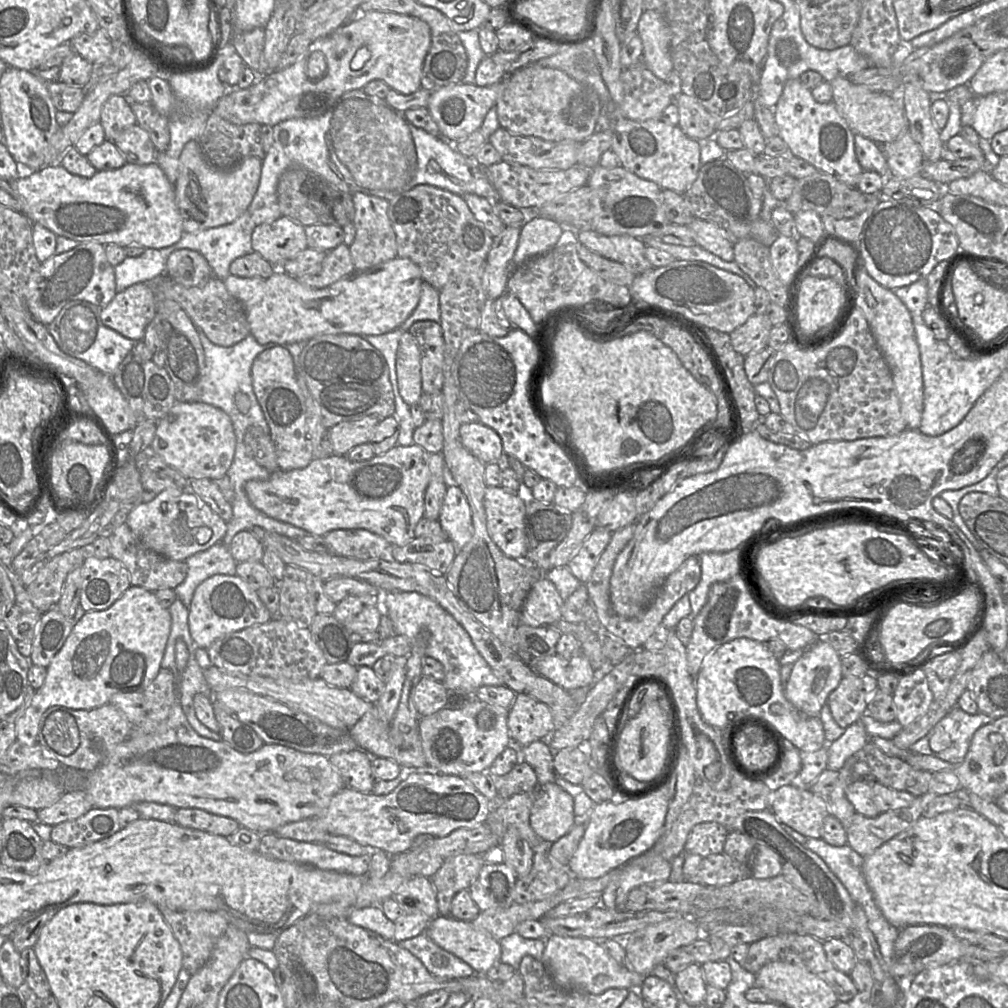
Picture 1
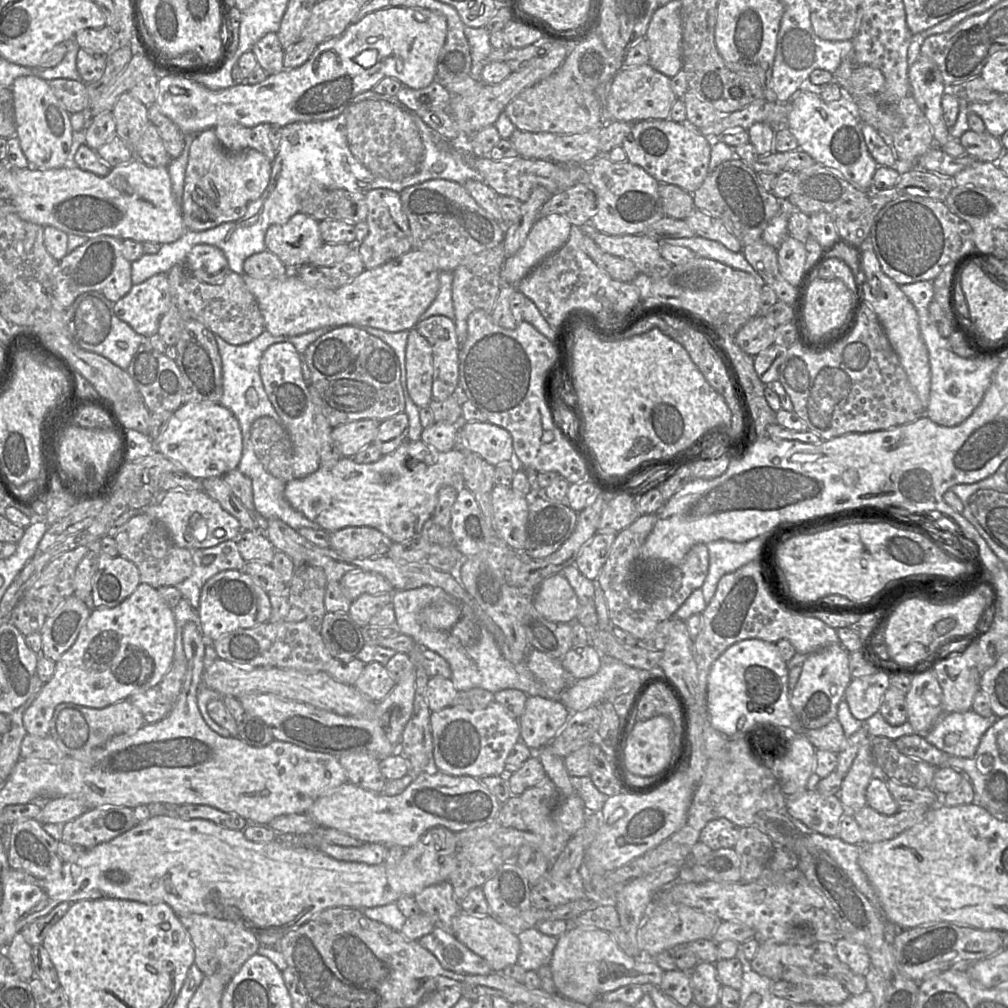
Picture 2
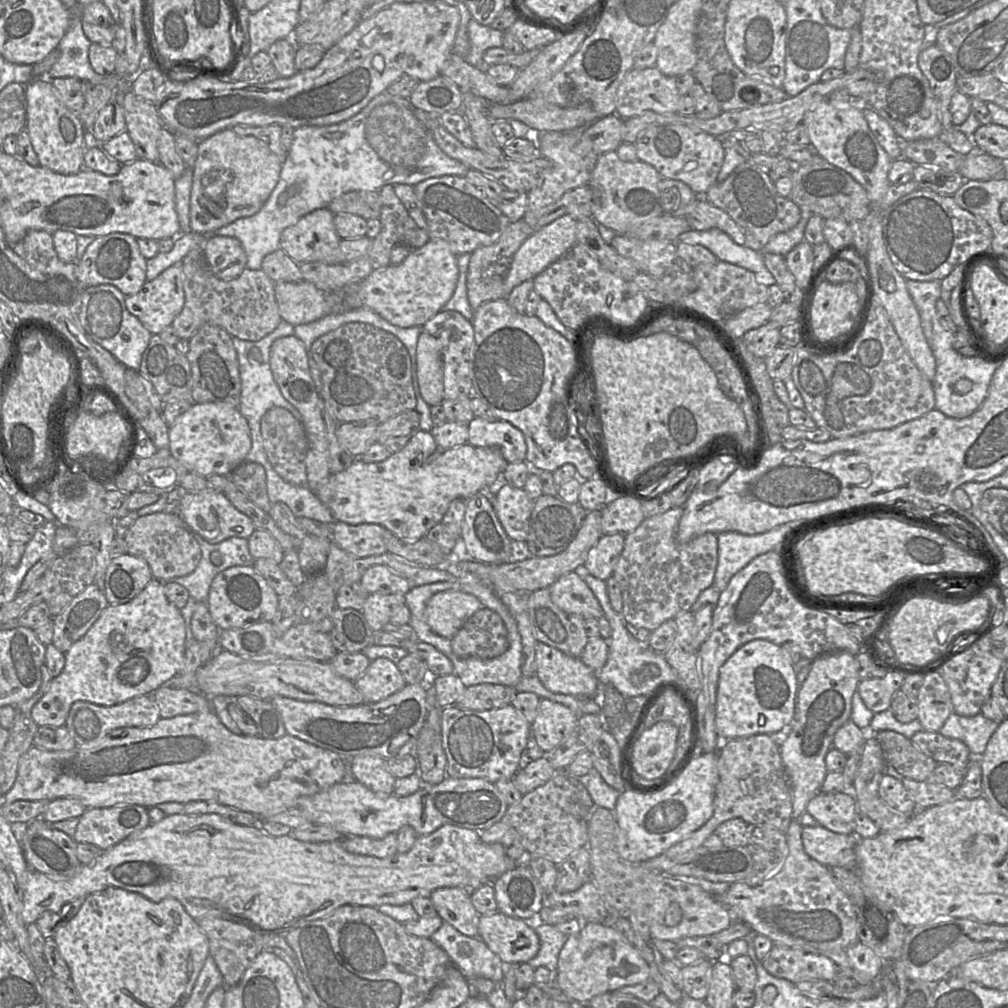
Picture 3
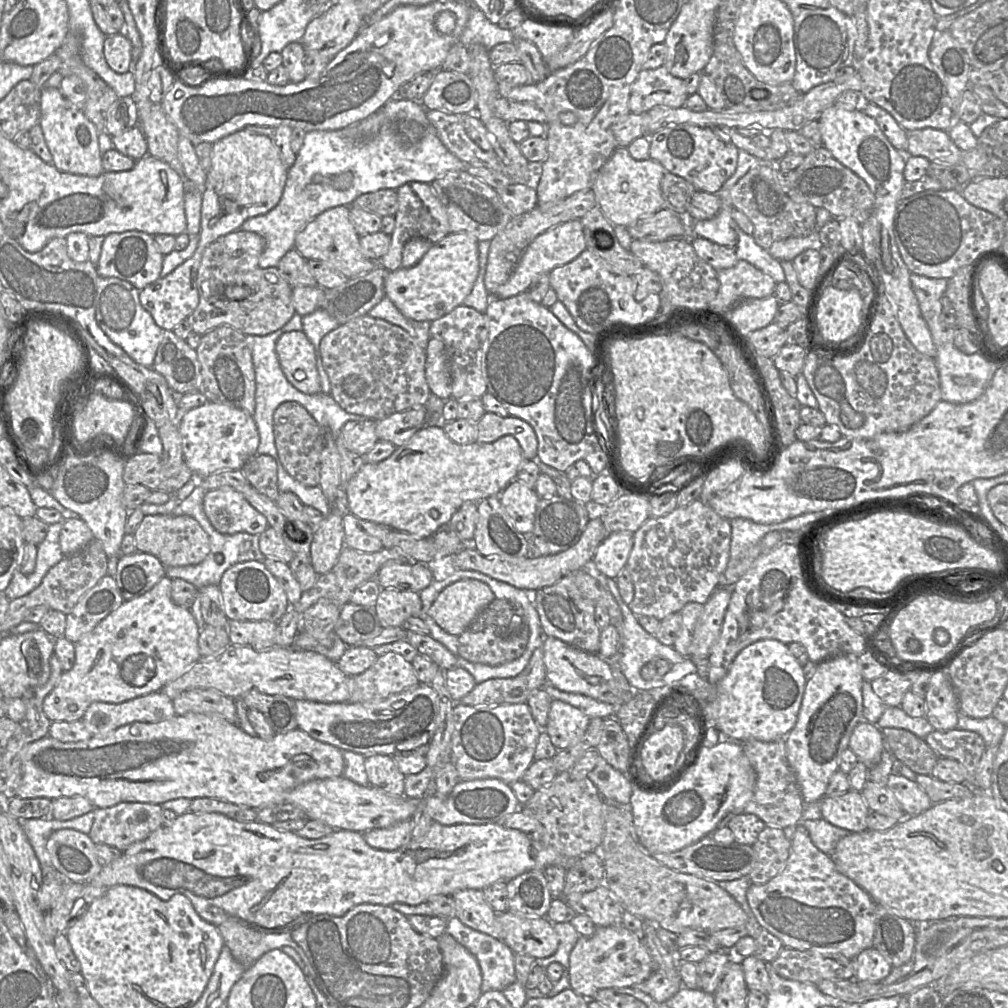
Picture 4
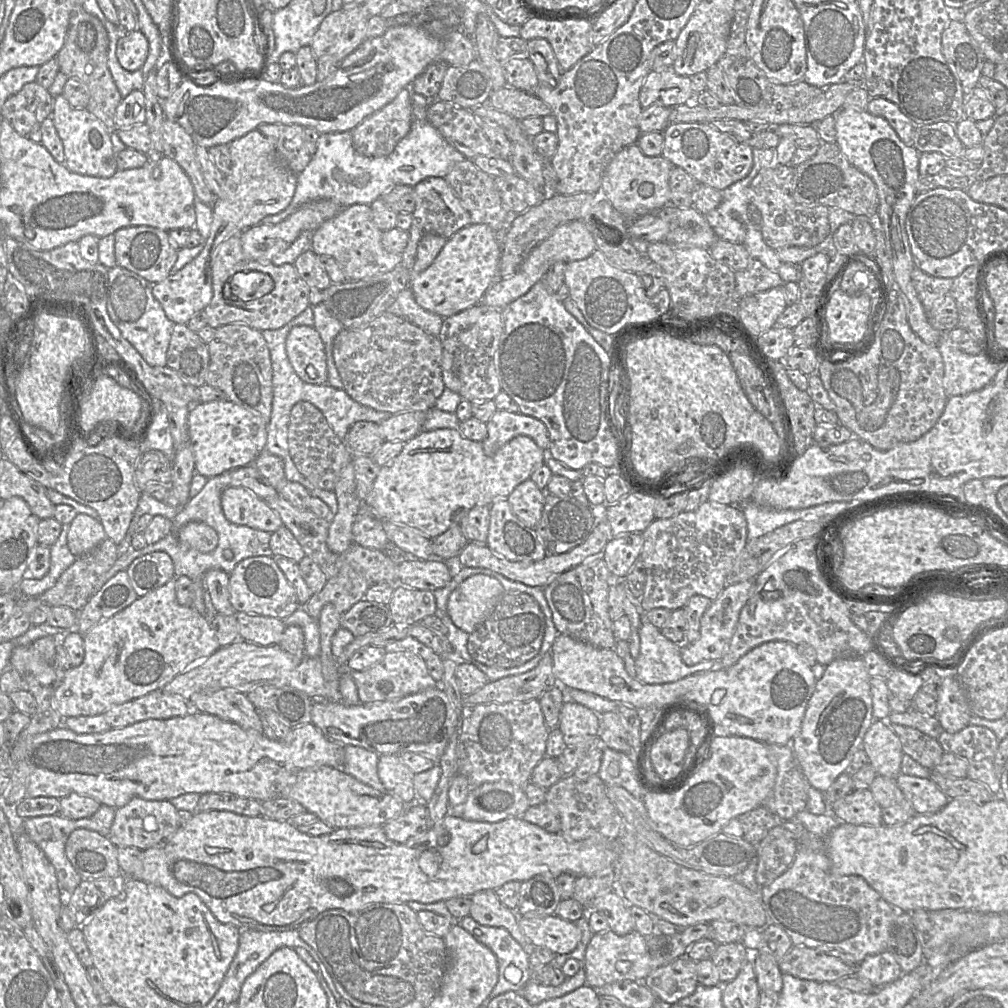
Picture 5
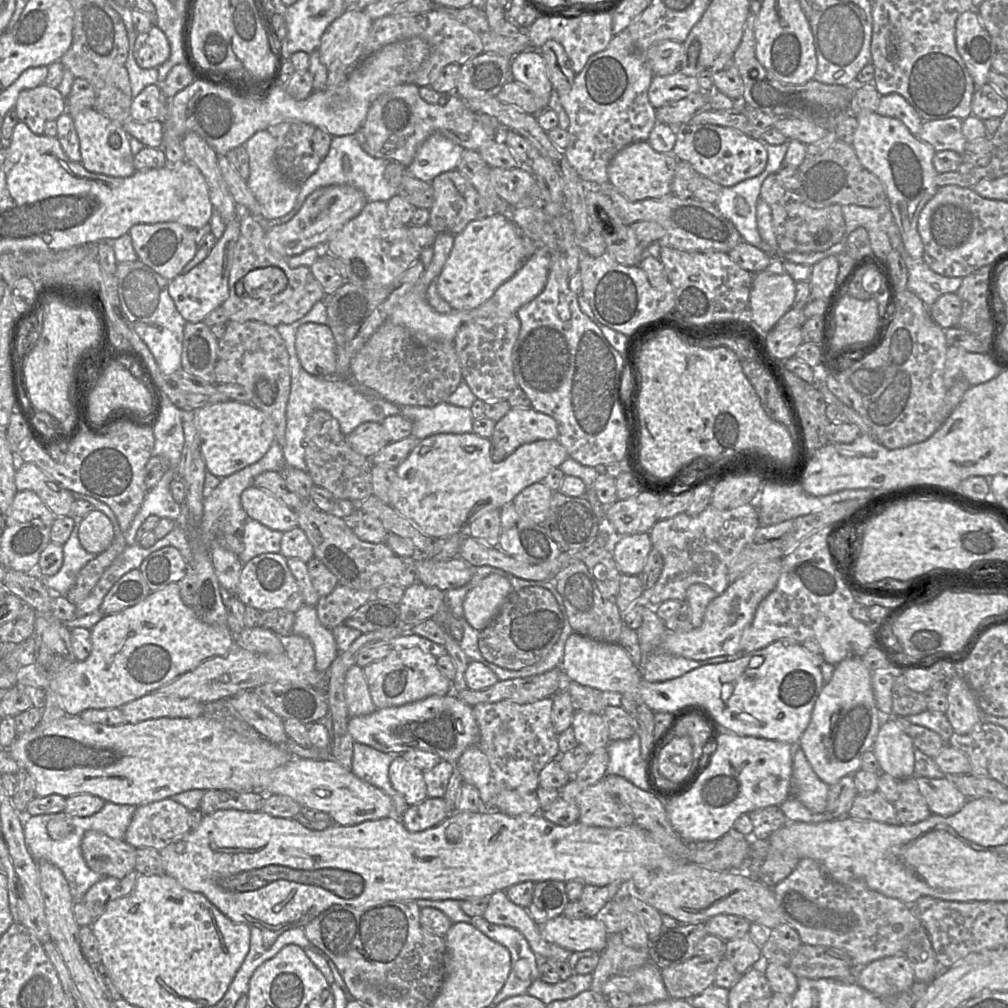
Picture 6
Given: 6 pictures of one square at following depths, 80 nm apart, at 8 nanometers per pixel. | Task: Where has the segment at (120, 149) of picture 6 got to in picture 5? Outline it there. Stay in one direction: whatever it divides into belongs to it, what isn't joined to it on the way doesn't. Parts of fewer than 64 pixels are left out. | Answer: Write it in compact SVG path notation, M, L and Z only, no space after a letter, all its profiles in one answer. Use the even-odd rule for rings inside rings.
M63 95L54 97L53 110L50 116L53 126L63 146L63 165L72 172L99 178L113 176L117 171L116 151L111 133L104 124L86 108L75 109Z

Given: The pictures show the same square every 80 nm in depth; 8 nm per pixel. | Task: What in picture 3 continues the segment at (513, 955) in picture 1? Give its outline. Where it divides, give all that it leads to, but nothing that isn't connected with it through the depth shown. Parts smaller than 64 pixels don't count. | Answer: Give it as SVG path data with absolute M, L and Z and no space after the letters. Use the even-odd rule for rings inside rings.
M547 923L537 925L535 931L540 940L540 949L527 963L535 969L545 967L556 972L559 953L569 935L560 932L555 925Z

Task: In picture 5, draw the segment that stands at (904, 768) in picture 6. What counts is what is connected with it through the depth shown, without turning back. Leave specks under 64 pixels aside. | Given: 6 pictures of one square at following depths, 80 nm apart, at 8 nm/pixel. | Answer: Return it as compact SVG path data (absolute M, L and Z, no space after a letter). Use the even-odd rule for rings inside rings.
M886 719L874 720L865 734L862 749L877 775L896 778L900 774L904 753Z

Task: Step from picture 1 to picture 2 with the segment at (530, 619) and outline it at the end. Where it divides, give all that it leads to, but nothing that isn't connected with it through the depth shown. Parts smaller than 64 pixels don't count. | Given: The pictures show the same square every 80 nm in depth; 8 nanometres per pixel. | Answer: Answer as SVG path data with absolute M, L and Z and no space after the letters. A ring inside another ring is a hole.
M557 573L545 578L536 588L533 607L549 621L573 622L579 599L568 580Z

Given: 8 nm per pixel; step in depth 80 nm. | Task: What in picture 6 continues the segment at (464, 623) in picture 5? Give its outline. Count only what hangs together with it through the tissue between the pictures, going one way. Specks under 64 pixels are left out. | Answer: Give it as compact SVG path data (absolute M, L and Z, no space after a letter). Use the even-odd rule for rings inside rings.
M500 575L485 577L466 595L463 618L475 630L484 630L513 591L508 578Z

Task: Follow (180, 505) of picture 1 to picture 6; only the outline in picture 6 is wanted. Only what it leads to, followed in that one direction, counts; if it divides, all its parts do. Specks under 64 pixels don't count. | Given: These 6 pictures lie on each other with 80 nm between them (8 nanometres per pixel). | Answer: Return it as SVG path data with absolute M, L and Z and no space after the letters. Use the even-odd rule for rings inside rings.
M252 486L242 492L240 502L247 519L258 521L272 530L285 532L298 526L298 511L266 490Z

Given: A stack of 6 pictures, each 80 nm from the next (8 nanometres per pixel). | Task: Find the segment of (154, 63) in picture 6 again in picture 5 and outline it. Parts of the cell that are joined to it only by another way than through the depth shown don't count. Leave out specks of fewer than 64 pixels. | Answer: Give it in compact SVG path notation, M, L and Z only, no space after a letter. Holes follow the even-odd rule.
M139 30L128 32L115 46L115 57L127 71L141 70L149 53L149 41Z

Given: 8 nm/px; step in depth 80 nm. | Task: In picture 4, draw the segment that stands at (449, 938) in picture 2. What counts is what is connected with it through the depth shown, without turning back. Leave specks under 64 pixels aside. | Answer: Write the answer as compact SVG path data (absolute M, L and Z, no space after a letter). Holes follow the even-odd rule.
M456 917L447 920L445 933L453 936L476 958L482 974L482 993L503 991L515 982L516 954L502 940L472 929Z

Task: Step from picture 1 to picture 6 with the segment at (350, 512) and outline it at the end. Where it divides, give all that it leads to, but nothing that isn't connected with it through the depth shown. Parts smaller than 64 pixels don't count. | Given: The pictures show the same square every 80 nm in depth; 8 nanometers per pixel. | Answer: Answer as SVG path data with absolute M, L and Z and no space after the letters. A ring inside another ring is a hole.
M473 432L469 433L441 433L428 436L419 440L415 448L411 451L408 457L396 467L395 480L389 488L388 504L390 504L401 515L415 523L426 535L432 539L451 536L457 533L463 533L467 524L474 516L479 516L483 512L502 508L505 504L511 503L513 499L527 486L541 482L546 475L554 468L558 468L566 459L568 453L557 439L537 440L519 446L507 458L497 461L492 457L490 438L481 437Z

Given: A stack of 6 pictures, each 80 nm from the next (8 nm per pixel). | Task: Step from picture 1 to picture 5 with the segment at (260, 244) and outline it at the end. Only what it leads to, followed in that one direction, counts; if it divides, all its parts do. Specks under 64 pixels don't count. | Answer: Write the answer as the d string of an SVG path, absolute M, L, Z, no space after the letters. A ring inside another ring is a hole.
M356 204L343 208L311 234L311 250L316 255L333 257L348 277L347 282L363 280L390 272L402 262L402 254L387 252L382 246L384 231L373 221L371 205Z

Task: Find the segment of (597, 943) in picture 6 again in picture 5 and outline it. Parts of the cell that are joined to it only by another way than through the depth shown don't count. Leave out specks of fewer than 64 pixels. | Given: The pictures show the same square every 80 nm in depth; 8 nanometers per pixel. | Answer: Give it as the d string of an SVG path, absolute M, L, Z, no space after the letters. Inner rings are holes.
M556 915L519 918L519 927L534 947L544 947L555 954L569 954L581 942L583 931L575 922Z

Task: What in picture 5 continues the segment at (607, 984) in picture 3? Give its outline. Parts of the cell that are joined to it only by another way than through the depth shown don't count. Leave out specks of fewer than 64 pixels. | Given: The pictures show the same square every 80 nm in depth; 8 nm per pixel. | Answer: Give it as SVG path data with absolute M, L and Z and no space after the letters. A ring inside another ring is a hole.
M611 930L592 935L586 945L583 963L586 977L584 986L593 989L621 981L641 982L655 970L655 962L648 953L645 938L636 931L624 936Z

